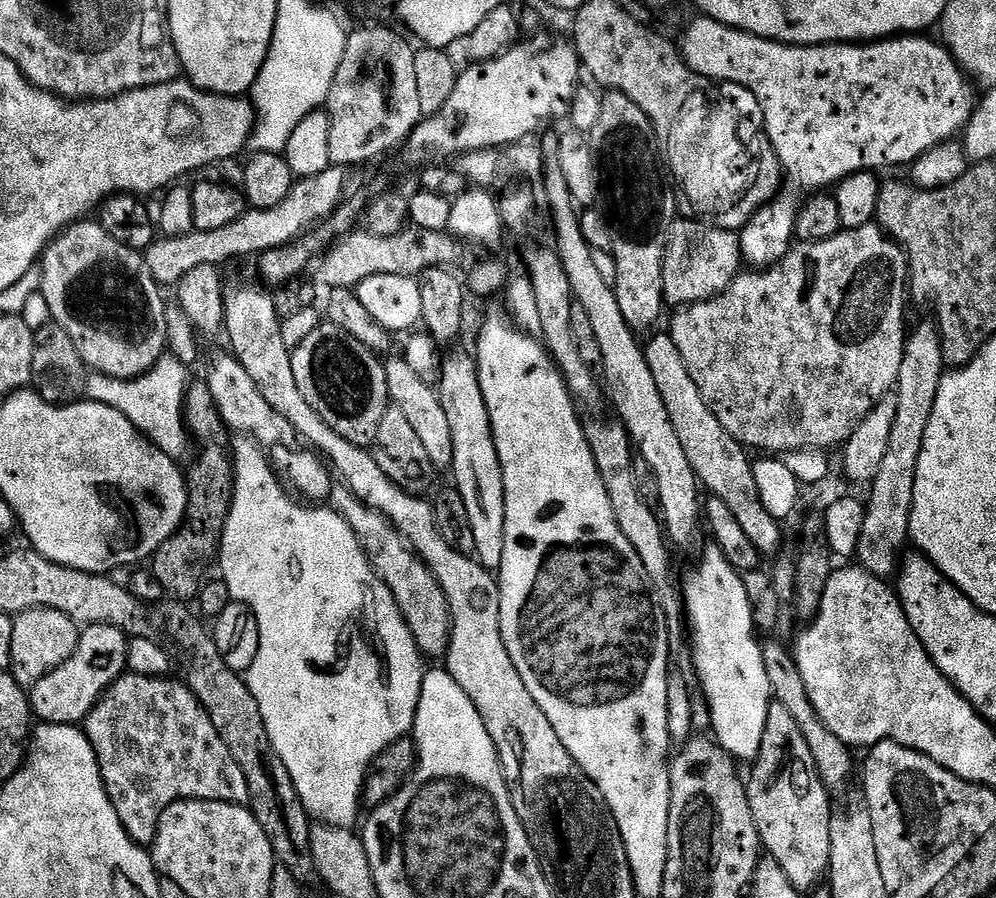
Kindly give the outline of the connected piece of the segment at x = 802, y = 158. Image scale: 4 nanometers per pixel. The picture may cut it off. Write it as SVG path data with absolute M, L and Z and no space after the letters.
M703 14L697 15L697 17L697 20L695 17L682 32L682 37L684 36L684 44L682 43L684 61L690 66L692 72L697 72L705 81L718 80L717 82L721 85L737 83L738 86L745 87L746 90L750 90L751 94L754 94L762 108L762 114L765 116L763 131L766 133L766 138L768 136L767 143L776 151L776 156L780 159L780 167L784 169L784 182L780 191L767 205L766 210L756 210L751 213L753 216L749 218L744 232L739 233L740 254L743 263L756 270L763 270L777 264L794 247L796 216L800 213L800 205L804 203L809 194L831 189L856 172L892 168L895 164L911 165L913 160L917 160L919 156L926 154L943 140L953 139L957 134L963 133L968 119L972 116L972 110L978 103L977 97L975 95L972 97L973 85L970 83L969 77L964 69L957 64L951 52L944 47L943 43L936 41L935 44L934 41L927 40L927 35L924 34L901 34L875 42L853 42L850 44L780 44L776 40L758 38L749 32L731 28Z

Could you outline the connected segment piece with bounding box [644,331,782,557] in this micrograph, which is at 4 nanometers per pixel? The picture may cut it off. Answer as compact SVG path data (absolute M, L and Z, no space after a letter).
M667 331L659 332L649 335L644 344L646 366L650 366L650 375L654 377L654 383L662 393L666 414L670 414L670 423L678 434L678 442L682 442L682 451L685 452L697 481L707 491L709 488L715 499L730 506L730 511L734 518L738 518L743 532L750 538L750 542L754 542L761 554L775 557L781 551L782 524L769 514L766 506L762 506L762 498L758 498L758 485L754 483L753 461L748 460L749 453L743 444L726 434L726 426L722 426L722 422L714 418L710 406L706 406L706 398L702 398L698 386L694 386L694 378L690 378L690 370L686 370L686 362L682 362L682 353L678 346L674 346L674 338Z

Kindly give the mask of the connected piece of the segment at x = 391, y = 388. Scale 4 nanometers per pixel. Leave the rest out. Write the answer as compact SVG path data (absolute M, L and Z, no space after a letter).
M396 354L385 359L384 369L386 370L386 386L391 407L402 410L404 417L410 421L410 427L418 433L418 439L422 441L430 462L434 462L437 473L447 473L454 462L454 442L450 422L442 410L439 391L433 385L422 382L422 378L418 378L414 366L410 366L410 362L406 362L403 355Z

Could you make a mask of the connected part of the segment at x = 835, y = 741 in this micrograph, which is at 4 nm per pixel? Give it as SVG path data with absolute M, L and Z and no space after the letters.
M765 639L761 643L762 662L766 662L766 678L770 678L770 686L775 703L786 706L790 710L794 722L798 722L798 730L802 730L802 738L806 738L806 746L810 746L810 754L814 754L814 766L820 775L820 781L826 785L829 793L844 792L852 780L853 749L838 738L838 734L830 734L830 730L818 718L810 698L806 694L806 684L802 682L802 674L796 665L795 655L784 644L776 640Z

